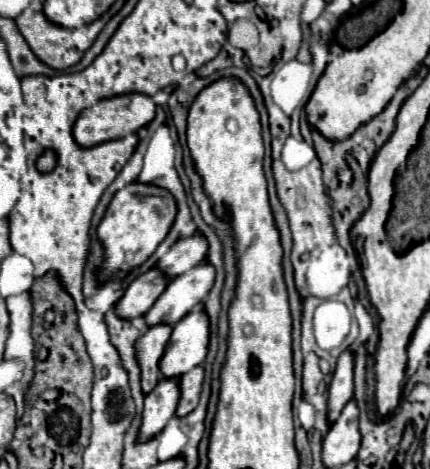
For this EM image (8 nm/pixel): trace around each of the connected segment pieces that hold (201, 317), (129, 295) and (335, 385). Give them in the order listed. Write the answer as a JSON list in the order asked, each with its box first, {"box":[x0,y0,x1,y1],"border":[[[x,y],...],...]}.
[{"box":[160,306,208,378],"border":[[[200,306],[184,316],[180,324],[174,324],[164,356],[160,358],[162,378],[178,378],[200,366],[208,352],[208,334],[208,316]]]},{"box":[116,268,168,320],"border":[[[156,268],[140,274],[132,280],[122,298],[116,302],[116,316],[122,320],[134,320],[136,316],[146,314],[148,308],[152,308],[152,304],[164,292],[166,284],[168,280]]]},{"box":[328,352,354,424],"border":[[[342,352],[328,388],[328,422],[330,424],[338,420],[344,404],[348,404],[348,400],[352,398],[352,392],[354,392],[352,372],[354,372],[354,354]]]}]

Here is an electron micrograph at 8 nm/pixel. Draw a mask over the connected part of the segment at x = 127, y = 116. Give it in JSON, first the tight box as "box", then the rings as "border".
{"box":[74,94,156,148],"border":[[[122,94],[122,96],[106,98],[106,100],[100,100],[98,104],[90,106],[90,108],[86,108],[78,116],[78,120],[74,124],[74,140],[82,148],[92,148],[92,146],[102,144],[102,142],[118,140],[118,138],[124,138],[124,136],[128,136],[132,132],[138,132],[142,126],[150,124],[154,114],[156,114],[156,106],[154,106],[150,96],[144,96],[144,94]]]}

